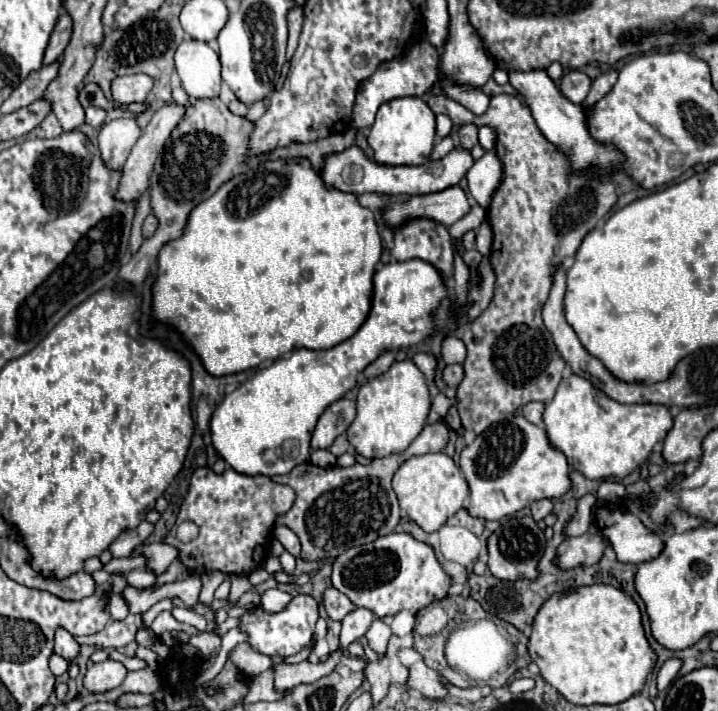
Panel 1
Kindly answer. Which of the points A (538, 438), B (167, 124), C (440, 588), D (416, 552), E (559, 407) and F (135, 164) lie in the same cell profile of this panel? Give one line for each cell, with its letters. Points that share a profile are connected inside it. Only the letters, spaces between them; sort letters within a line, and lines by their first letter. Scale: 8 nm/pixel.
A
B F
C D
E

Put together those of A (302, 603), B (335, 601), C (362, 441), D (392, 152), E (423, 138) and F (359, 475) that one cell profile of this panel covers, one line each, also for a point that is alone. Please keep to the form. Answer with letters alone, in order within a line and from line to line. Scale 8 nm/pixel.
A
B
C
D E
F

